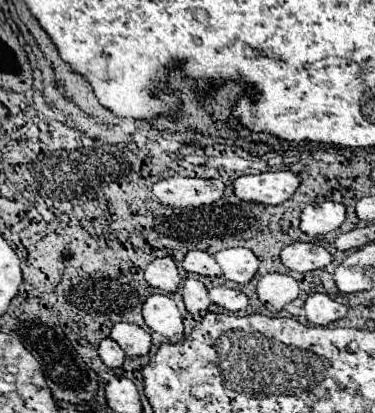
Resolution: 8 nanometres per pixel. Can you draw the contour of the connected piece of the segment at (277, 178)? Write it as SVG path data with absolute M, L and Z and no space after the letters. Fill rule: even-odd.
M266 172L254 176L240 176L232 182L234 194L244 202L258 204L282 204L288 200L300 184L300 176L294 172Z

